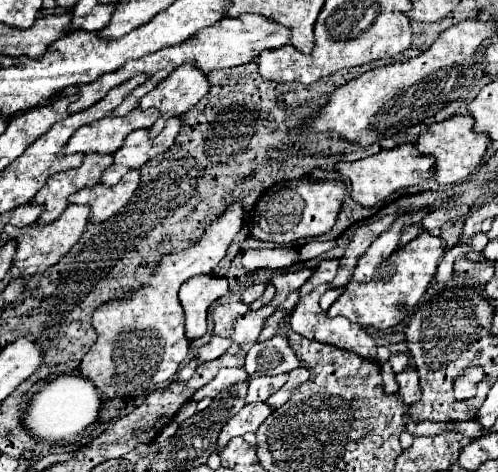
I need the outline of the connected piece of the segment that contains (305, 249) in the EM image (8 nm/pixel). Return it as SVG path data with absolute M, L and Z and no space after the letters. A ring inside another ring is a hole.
M312 240L308 244L304 244L300 248L300 260L312 260L316 256L320 256L322 252L328 252L332 248L336 248L336 240L328 240L328 242L318 242L318 240Z

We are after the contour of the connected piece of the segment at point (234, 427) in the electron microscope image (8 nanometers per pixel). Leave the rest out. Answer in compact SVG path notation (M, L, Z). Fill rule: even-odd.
M254 402L246 404L236 416L232 416L218 438L218 448L222 448L230 438L234 436L244 436L246 432L256 432L258 426L266 420L266 416L272 412L272 408L266 402Z

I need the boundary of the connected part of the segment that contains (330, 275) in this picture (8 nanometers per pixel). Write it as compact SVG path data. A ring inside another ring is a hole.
M322 260L320 266L310 276L310 280L300 288L300 298L310 294L320 284L330 284L334 280L334 276L336 276L336 268L338 268L338 260Z

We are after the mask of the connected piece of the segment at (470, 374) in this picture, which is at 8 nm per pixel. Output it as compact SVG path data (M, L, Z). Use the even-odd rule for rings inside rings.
M468 368L456 380L454 396L456 398L472 398L476 394L476 386L478 386L480 380L482 380L482 368Z

